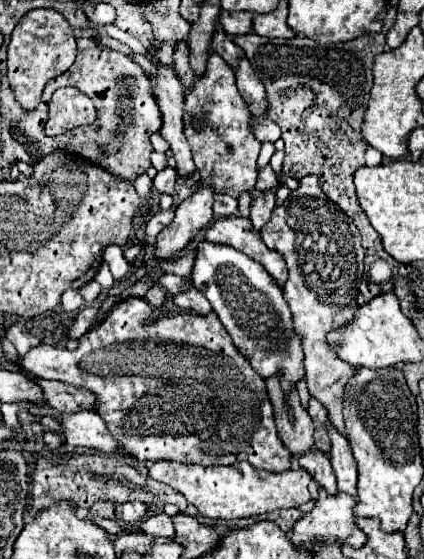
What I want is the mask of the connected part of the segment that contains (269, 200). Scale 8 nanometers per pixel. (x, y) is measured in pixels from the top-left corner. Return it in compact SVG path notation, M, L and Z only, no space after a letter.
M267 190L261 198L257 198L253 204L251 204L251 224L255 230L261 230L267 220L271 218L271 212L275 208L275 190Z

